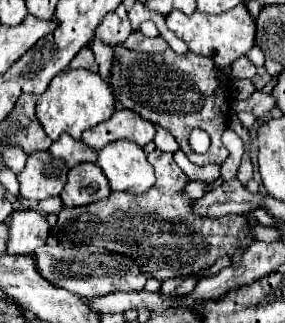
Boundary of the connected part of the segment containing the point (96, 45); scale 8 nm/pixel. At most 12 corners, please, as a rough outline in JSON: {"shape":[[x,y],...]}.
{"shape":[[90,40],[100,76],[108,82],[112,66],[112,48],[106,42]]}

